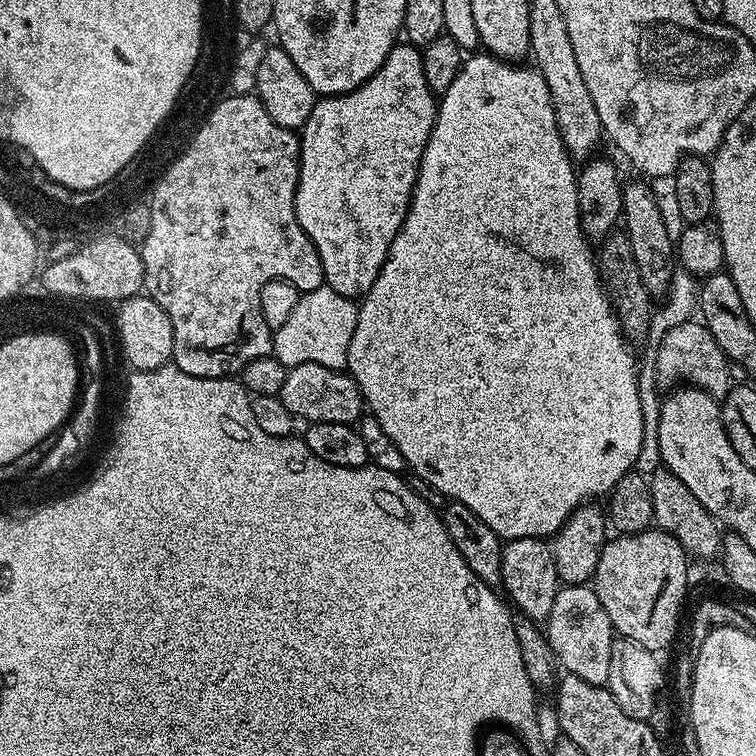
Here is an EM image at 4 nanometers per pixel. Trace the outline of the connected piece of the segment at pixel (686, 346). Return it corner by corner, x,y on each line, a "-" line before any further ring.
695,319
687,320
682,326
676,326
674,330
667,332
655,347
656,376
662,383
676,386
683,382
685,385
701,388
706,394
717,398
722,398
734,387
728,355
722,350
722,346
718,346
718,342
714,342
714,334
710,334
710,330
702,322
697,322

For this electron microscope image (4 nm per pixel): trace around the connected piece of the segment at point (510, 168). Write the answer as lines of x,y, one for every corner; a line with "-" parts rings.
472,54
465,59
458,70
458,78
454,78
453,84
450,85
450,90
446,90
439,97
436,124
432,127
432,133
426,142
424,153
420,159
418,178
412,191
412,201
408,207
404,225
398,230
398,234
390,246
388,257
378,274
378,278
374,278
374,286
370,286
370,290
359,301
358,326
354,326
354,338
350,338
346,371
349,376
354,378
354,382
360,388
367,411
376,417
376,420
382,426
382,430
386,430
386,435
390,438
390,442
394,442
394,446
398,446
398,450
402,450
405,465
410,469
410,472
412,468
413,474
418,479
425,480
434,491
448,496
444,498
449,501
462,506
470,506
470,510
474,510
474,514
478,514
478,518
482,518
482,522
486,522
486,526
490,526
490,530
494,530
494,534
498,534
501,541
507,542
518,538
534,538
535,536
551,538
568,521
575,508
595,501
597,499
595,496
600,496
600,498
607,497
612,487
627,472
633,471
635,464
632,463
639,458
640,451
644,448
644,404
640,401
640,376
636,373
636,360
632,357
631,350
628,349
630,347
629,341
620,330
620,320
617,318
615,310
612,309
612,301
609,300
607,291
601,281
598,260
594,255
593,245
588,237
585,236
580,225
578,186
576,185
578,168
572,159
572,155
568,153
566,146
562,142
562,134
556,121
556,114
550,96
550,86
546,84
546,78
542,78
542,74
535,67
520,68
524,66
516,62
501,60
499,56
491,54
476,55
480,54

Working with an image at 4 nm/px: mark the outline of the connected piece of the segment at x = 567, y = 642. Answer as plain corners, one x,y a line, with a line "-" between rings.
588,584
561,586
546,621
546,635
553,656
567,675
582,678
582,682
607,685
614,633
606,610
602,610
602,602
598,602
595,587

